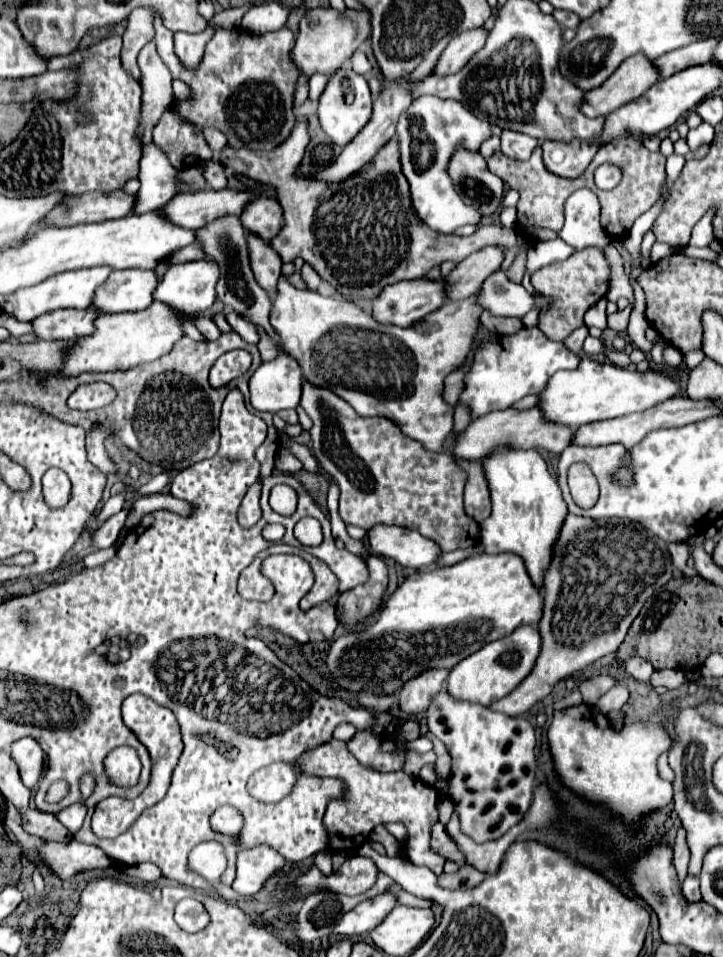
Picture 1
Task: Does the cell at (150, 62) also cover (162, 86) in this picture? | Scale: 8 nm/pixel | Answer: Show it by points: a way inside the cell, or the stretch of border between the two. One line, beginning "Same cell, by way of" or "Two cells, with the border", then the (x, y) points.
Same cell, by way of (154, 74)

